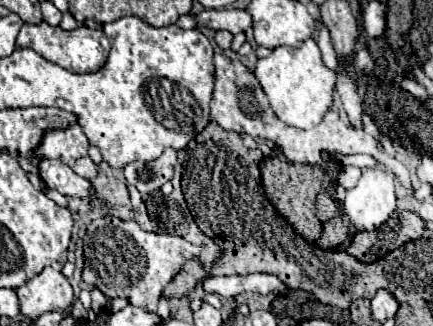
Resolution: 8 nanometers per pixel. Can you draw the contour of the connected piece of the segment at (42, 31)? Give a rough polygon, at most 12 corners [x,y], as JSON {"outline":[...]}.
{"outline":[[48,23],[20,29],[30,47],[72,73],[94,73],[108,59],[104,31]]}

